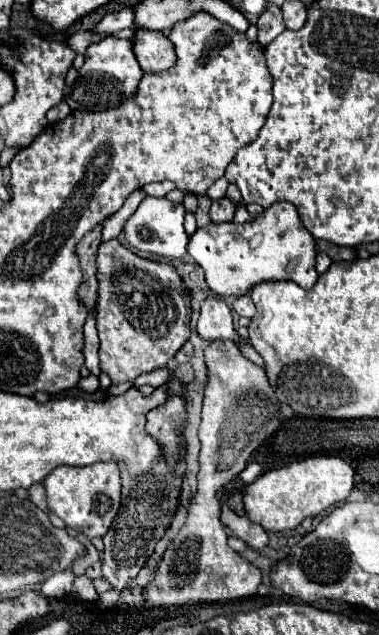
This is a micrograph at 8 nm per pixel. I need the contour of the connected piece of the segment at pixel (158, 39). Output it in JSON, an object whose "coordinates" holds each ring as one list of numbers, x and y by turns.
{"coordinates":[[134,30,134,54,144,72,160,74,176,64,176,52,172,42,162,32]]}

